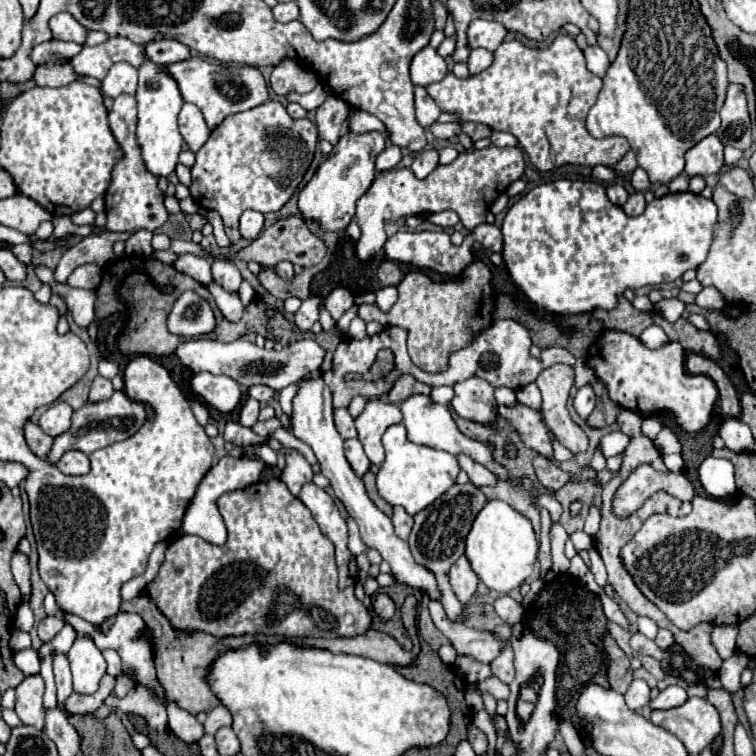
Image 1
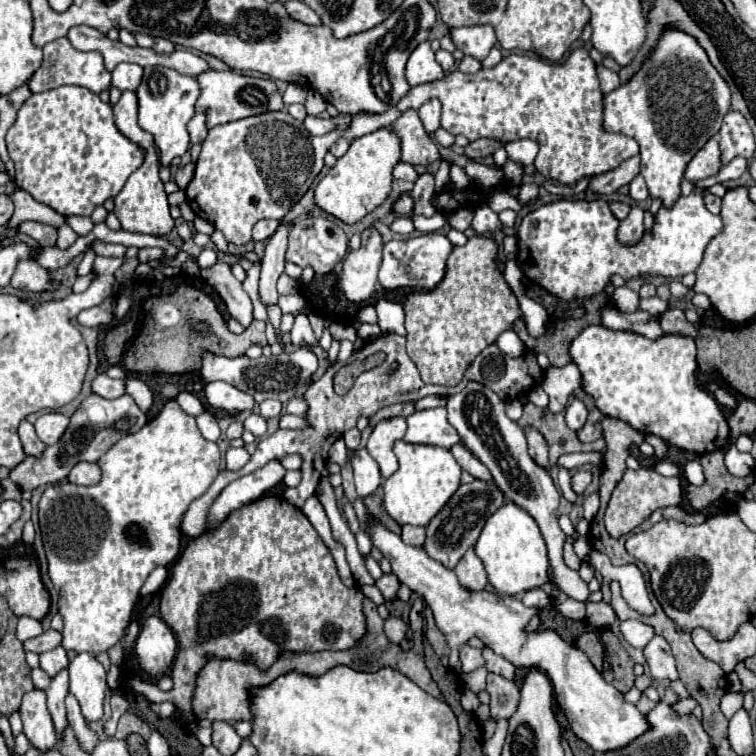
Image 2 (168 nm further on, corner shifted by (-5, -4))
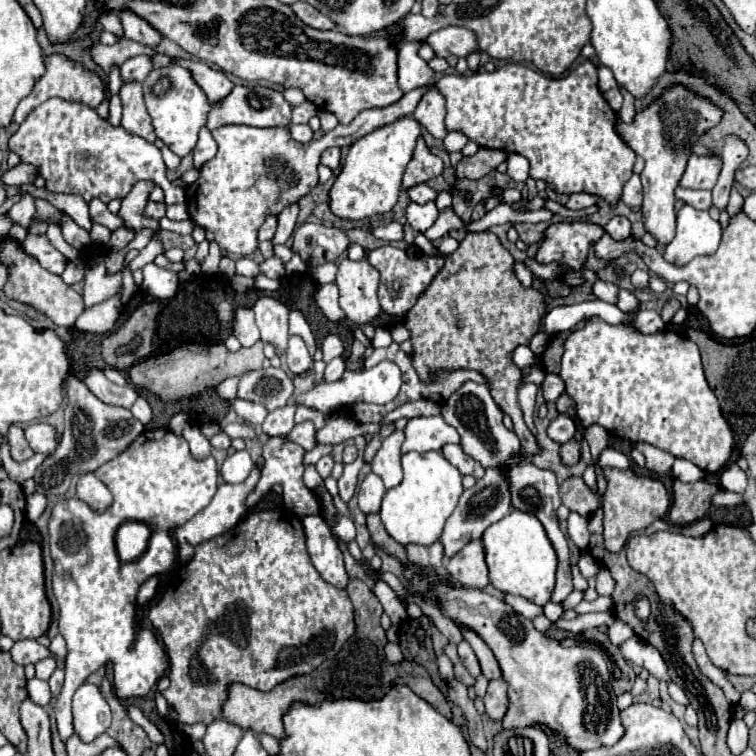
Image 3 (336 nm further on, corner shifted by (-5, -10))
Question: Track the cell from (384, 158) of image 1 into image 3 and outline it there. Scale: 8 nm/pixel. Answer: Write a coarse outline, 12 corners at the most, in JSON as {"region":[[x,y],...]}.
{"region":[[424,183],[406,189],[414,203],[436,199],[436,191]]}

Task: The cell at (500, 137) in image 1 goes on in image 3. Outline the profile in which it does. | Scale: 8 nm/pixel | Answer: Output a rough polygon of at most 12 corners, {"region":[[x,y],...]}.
{"region":[[508,153],[508,175],[514,181],[530,177],[524,155]]}

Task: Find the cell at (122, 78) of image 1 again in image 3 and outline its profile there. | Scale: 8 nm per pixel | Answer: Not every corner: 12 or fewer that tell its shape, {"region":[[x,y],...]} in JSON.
{"region":[[144,55],[132,57],[120,67],[124,83],[142,83],[152,63]]}

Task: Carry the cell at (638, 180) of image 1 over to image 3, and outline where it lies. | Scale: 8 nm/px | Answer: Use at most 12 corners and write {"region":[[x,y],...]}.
{"region":[[632,175],[624,185],[622,201],[628,207],[642,205],[642,183]]}

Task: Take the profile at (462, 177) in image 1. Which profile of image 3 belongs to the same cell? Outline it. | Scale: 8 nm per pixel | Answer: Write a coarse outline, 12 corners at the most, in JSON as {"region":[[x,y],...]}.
{"region":[[342,259],[336,275],[348,319],[370,323],[380,313],[378,271]]}

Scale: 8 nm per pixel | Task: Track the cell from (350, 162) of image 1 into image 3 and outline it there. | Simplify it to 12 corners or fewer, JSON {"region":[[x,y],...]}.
{"region":[[402,117],[352,143],[330,211],[392,211],[420,133]]}

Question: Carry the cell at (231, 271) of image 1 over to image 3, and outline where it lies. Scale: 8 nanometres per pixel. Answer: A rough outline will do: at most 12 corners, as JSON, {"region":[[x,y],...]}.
{"region":[[236,307],[232,333],[242,347],[260,339],[250,307]]}

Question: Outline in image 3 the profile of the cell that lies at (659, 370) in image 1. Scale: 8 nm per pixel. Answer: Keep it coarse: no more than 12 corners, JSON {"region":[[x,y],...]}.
{"region":[[594,317],[560,377],[584,427],[708,473],[734,435],[700,349]]}

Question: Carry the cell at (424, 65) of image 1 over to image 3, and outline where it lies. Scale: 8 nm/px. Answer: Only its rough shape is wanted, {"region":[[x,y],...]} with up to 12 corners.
{"region":[[402,43],[398,85],[404,93],[434,81],[418,55],[422,43]]}

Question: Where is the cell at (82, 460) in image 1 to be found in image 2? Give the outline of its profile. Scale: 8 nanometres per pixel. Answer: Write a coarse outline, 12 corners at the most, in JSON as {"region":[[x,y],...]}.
{"region":[[78,463],[68,481],[76,485],[96,485],[100,467]]}

